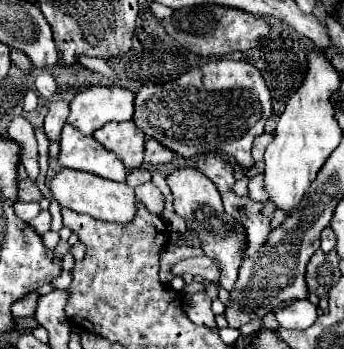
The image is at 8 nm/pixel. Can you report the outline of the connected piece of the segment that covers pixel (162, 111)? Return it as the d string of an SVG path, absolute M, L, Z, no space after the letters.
M221 58L189 70L177 80L141 86L135 92L135 112L131 122L145 136L155 138L181 158L209 152L227 154L249 172L255 166L255 160L251 158L253 138L263 132L271 112L271 92L261 72L247 62Z

